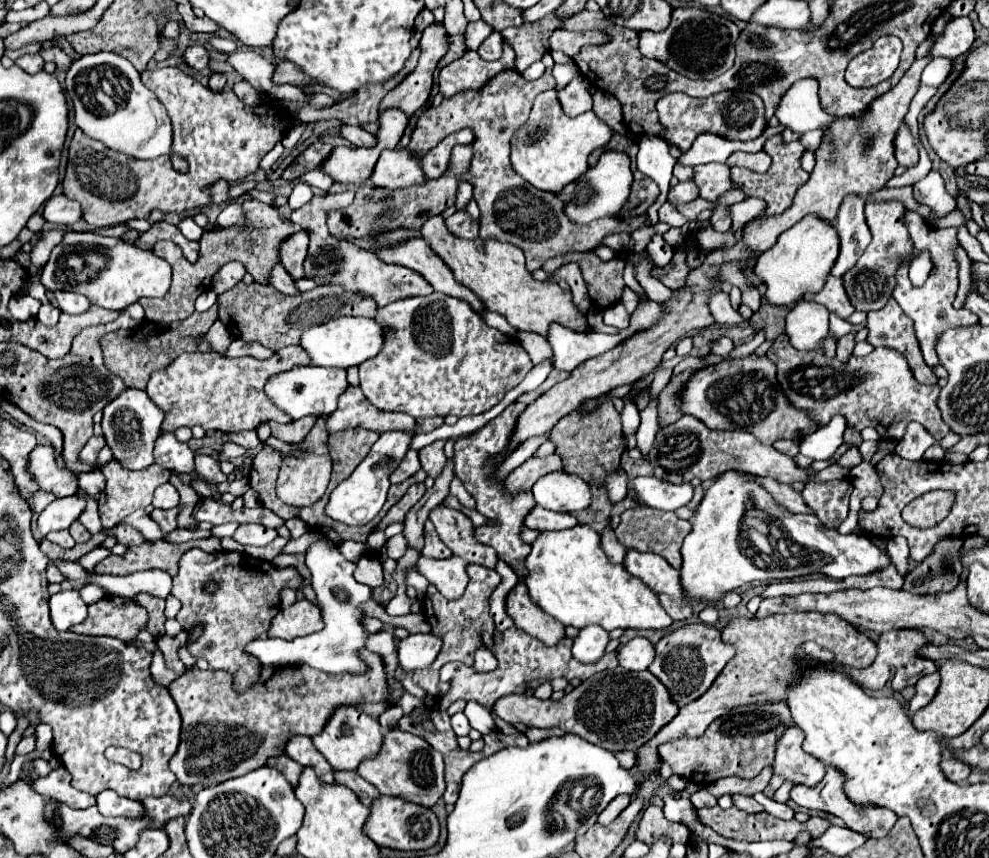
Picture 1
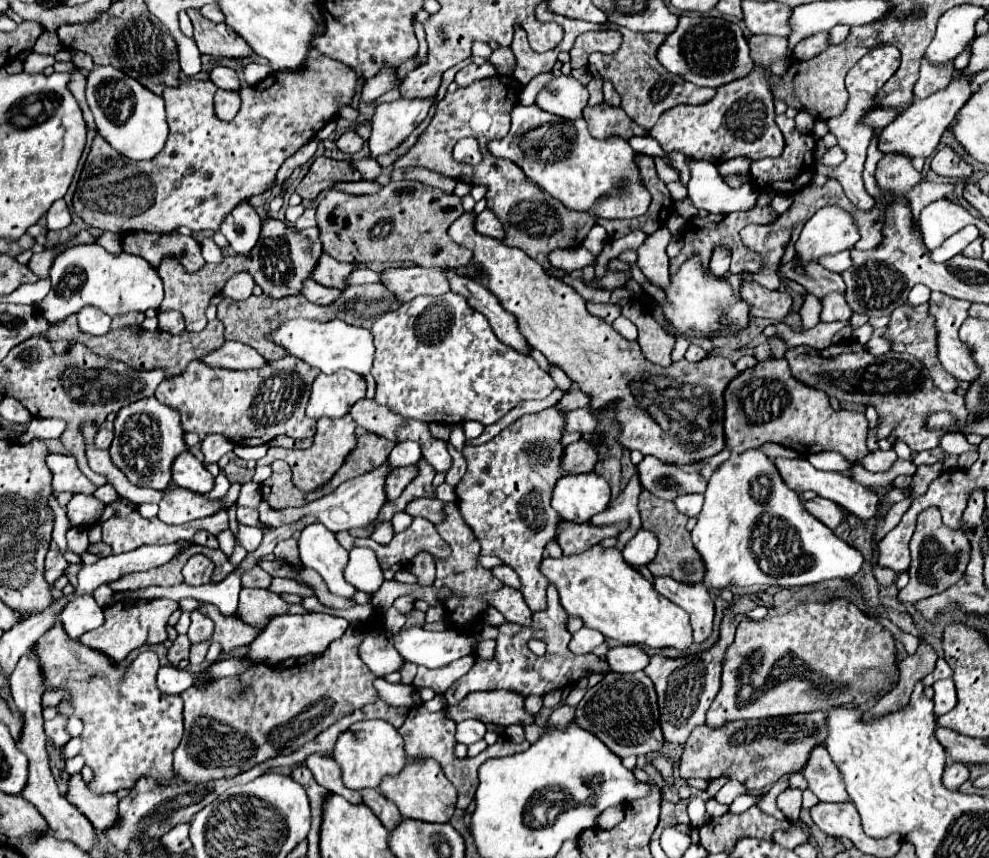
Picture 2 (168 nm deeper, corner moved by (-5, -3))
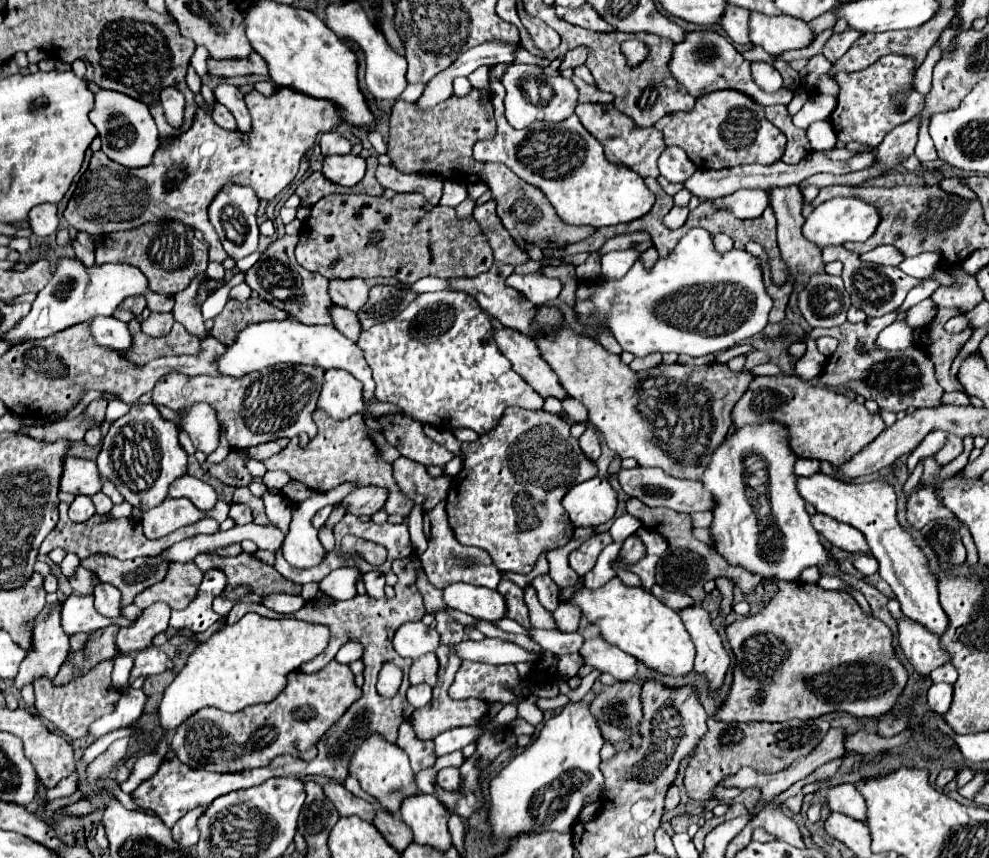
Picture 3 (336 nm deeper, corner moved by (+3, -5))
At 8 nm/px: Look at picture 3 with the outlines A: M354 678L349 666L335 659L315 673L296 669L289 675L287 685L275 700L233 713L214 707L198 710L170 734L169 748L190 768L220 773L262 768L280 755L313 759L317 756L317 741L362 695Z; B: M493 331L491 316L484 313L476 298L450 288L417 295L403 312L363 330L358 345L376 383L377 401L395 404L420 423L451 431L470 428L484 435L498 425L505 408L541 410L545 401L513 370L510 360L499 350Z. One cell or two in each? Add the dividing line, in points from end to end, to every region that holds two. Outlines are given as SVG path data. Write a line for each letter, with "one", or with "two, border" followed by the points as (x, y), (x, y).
A: one
B: one

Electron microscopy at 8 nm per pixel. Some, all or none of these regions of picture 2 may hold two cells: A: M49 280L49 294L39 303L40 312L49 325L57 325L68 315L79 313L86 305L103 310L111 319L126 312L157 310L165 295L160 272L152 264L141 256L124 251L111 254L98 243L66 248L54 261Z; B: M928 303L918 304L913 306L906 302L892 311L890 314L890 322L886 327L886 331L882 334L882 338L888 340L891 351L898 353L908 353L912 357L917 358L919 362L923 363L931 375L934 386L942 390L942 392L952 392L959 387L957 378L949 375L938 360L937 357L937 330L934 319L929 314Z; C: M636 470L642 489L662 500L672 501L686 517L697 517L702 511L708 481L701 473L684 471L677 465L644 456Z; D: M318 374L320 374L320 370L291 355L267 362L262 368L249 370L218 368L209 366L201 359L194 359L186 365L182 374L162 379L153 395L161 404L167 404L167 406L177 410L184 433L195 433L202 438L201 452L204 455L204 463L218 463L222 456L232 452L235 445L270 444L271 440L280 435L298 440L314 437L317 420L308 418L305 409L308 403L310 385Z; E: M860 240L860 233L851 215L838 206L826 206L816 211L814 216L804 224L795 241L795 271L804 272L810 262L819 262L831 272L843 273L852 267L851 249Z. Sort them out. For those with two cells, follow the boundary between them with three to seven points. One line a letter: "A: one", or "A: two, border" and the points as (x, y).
A: one
B: one
C: two, border (702, 493), (680, 493), (671, 500)
D: two, border (202, 438), (208, 433), (221, 433), (231, 441), (233, 446)
E: two, border (850, 249), (843, 249), (833, 255), (824, 255), (819, 261)

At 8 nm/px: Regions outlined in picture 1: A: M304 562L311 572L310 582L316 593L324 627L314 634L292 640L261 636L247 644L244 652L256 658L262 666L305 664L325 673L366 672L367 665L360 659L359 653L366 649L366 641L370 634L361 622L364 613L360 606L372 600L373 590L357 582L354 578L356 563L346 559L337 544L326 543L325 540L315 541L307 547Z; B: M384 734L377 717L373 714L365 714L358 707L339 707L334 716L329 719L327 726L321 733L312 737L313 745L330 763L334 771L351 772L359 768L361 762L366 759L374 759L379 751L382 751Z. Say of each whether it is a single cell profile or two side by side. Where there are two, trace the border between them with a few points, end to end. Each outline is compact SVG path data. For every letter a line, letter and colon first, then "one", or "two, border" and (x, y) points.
A: one
B: one

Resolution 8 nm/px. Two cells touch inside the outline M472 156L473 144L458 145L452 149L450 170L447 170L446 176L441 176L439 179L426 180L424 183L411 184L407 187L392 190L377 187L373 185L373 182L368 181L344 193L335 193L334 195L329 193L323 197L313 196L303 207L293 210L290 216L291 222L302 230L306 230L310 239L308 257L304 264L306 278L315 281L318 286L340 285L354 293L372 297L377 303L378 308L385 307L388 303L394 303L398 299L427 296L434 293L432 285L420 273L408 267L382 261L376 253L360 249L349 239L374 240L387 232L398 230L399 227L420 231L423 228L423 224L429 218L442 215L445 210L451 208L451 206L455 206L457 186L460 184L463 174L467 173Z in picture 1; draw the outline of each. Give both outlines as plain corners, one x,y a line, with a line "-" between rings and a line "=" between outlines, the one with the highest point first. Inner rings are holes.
473,144
455,146
455,148
452,149
450,170
447,170
446,176
441,176
439,179
426,180
424,183
411,184
400,189
390,190
384,187
377,187
370,181
362,183
353,189
354,199
352,199
348,207
327,211
327,227
330,235
336,240
374,240
387,232
398,230
399,227
420,231
420,229
423,228
423,224
425,224
429,218
442,215
445,210
451,208
451,206
455,206
457,186
460,184
463,174
467,173
472,161
472,156
=
346,191
344,193
331,193
320,196
313,196
310,201
305,203
303,207
293,210
291,213
291,222
296,224
302,230
306,230
309,235
309,248
308,248
308,257
304,264
304,271
306,271
306,278
315,281
318,286
320,285
340,285
344,288
347,288
349,291
354,293
360,293
366,297
372,297
377,303
378,308
385,307
388,303
394,303
398,299
403,299
407,297
416,297
416,296
427,296
434,293
432,285
423,278
423,275
417,273
408,267
401,265
394,265
382,261
376,253
371,251
366,251
355,246
354,243
350,240
339,240
333,238
327,227
327,211
328,210
337,210
339,208
348,207
349,204
354,199
354,192

